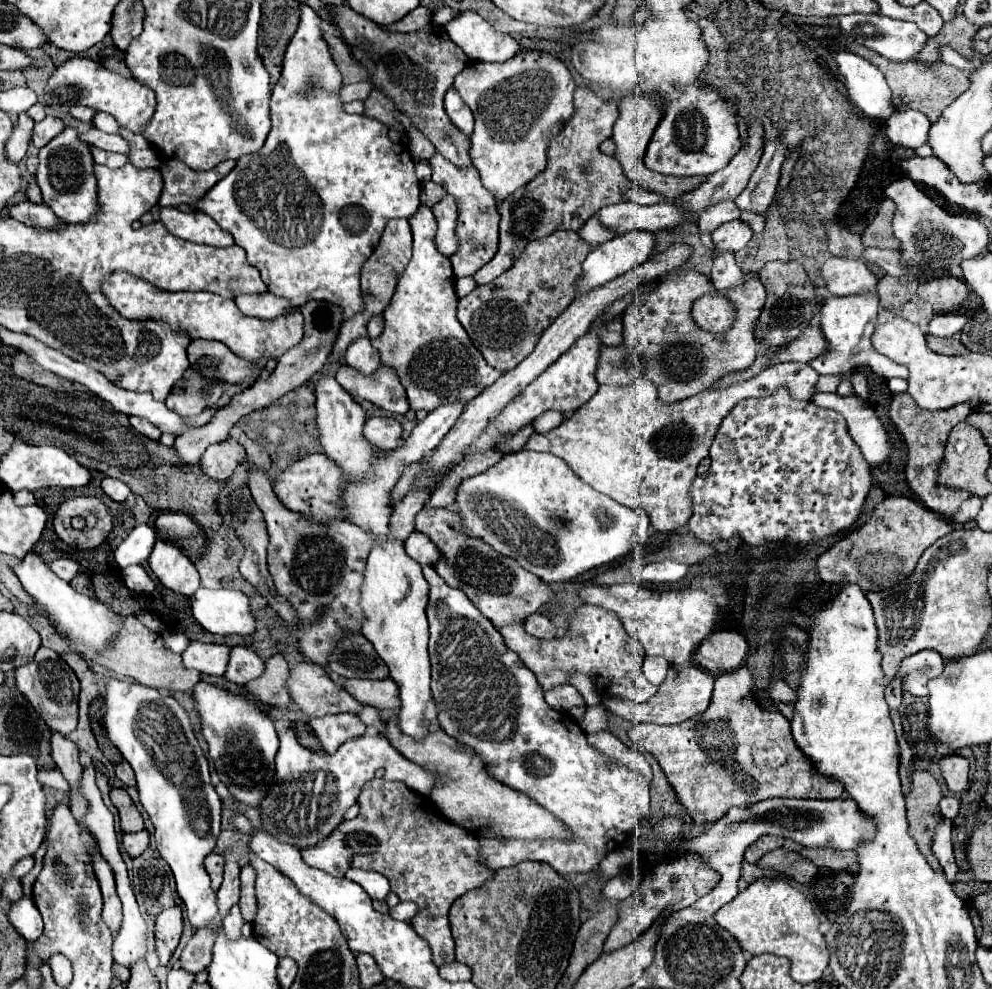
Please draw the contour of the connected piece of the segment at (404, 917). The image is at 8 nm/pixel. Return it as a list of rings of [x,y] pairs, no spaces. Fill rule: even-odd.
[[[399,902],[397,906],[393,906],[393,908],[389,908],[389,916],[391,918],[395,918],[395,920],[401,920],[401,922],[411,922],[411,918],[415,916],[419,912],[419,908],[417,908],[417,904],[413,904],[413,902]]]

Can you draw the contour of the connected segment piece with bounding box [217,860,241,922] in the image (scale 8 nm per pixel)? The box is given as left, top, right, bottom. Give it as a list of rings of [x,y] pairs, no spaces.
[[[235,860],[225,862],[223,884],[217,892],[217,902],[219,902],[219,910],[221,910],[221,918],[217,918],[217,922],[221,922],[223,916],[229,912],[229,906],[233,906],[239,900],[239,870],[241,870],[241,866]]]

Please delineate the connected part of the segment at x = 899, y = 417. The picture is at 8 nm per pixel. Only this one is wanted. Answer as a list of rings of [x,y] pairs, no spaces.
[[[899,392],[893,396],[891,408],[889,408],[889,416],[893,420],[893,424],[897,426],[897,430],[903,434],[905,444],[907,444],[907,482],[911,486],[911,490],[935,512],[943,514],[943,516],[953,516],[959,506],[971,498],[969,492],[965,490],[957,490],[957,488],[949,488],[949,486],[939,486],[939,464],[943,460],[945,454],[945,444],[949,438],[949,432],[955,424],[959,424],[961,420],[965,420],[971,414],[971,406],[969,404],[957,404],[951,406],[949,410],[925,410],[921,406],[917,406],[917,402],[913,402],[913,398],[907,392]]]

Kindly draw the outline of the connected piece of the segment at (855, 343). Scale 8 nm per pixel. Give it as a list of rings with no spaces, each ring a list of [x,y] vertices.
[[[859,294],[859,296],[827,296],[821,306],[821,332],[825,336],[827,348],[821,356],[809,362],[819,374],[843,374],[851,372],[859,366],[869,366],[875,374],[885,378],[909,378],[905,366],[897,366],[889,362],[883,354],[879,354],[871,344],[871,334],[877,324],[877,308],[879,296],[877,294]]]

